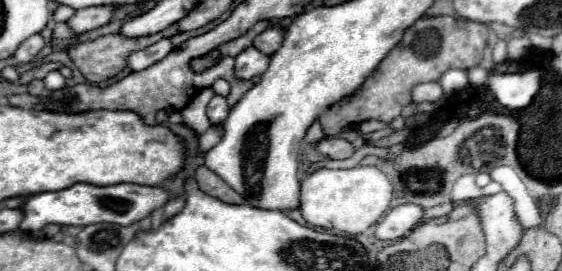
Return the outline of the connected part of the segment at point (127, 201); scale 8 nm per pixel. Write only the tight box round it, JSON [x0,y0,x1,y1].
[18,184,170,232]

